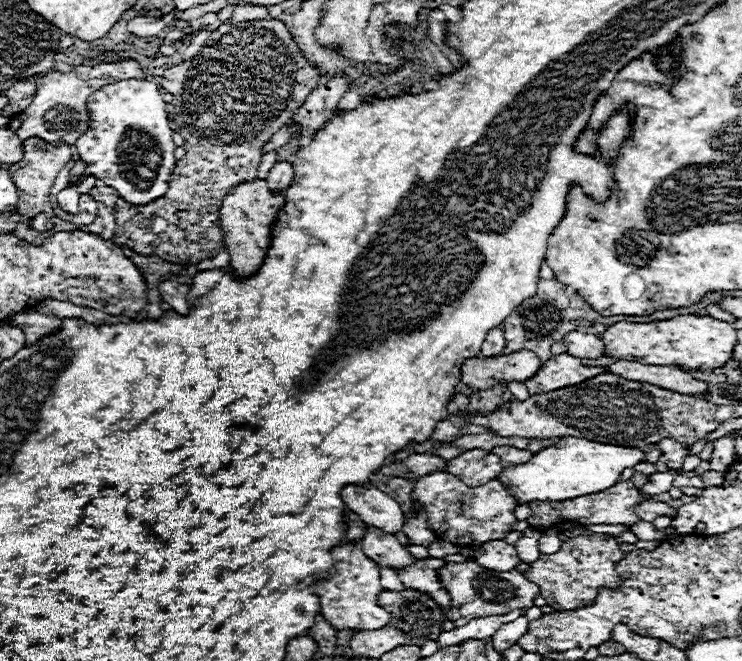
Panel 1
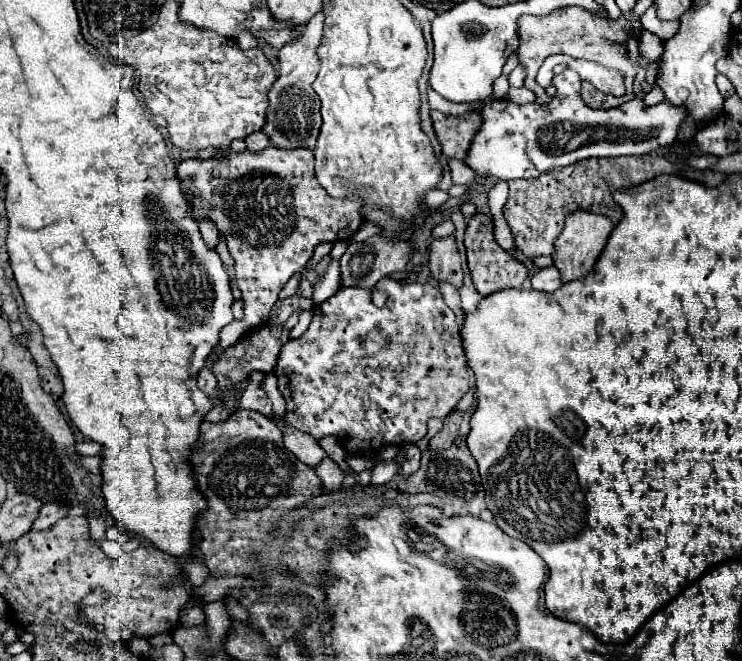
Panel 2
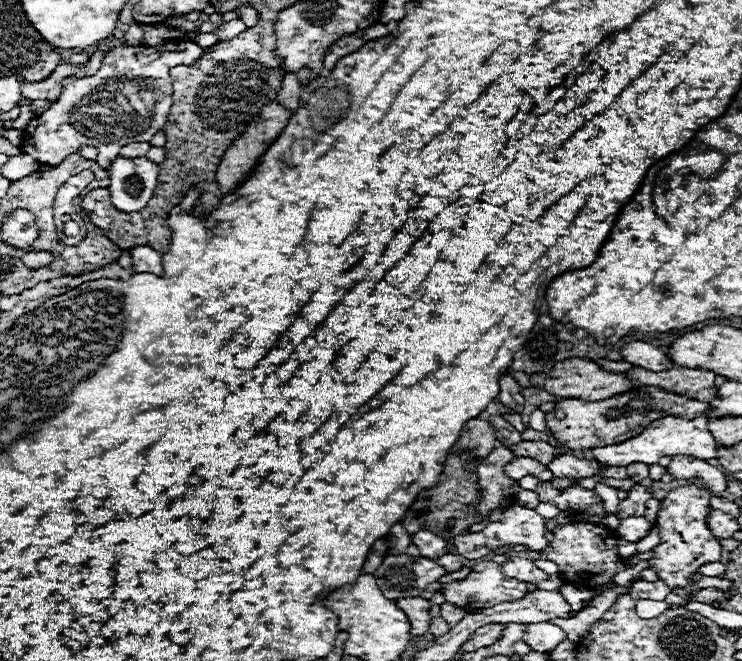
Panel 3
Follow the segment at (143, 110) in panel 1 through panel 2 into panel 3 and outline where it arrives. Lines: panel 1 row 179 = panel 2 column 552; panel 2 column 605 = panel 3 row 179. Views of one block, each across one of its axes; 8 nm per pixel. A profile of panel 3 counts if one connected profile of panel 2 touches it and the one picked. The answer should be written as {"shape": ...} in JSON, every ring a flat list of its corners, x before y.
{"shape":[[118,156,110,168,110,196,112,204,122,212,142,210,156,188,158,164,142,158,122,158]]}

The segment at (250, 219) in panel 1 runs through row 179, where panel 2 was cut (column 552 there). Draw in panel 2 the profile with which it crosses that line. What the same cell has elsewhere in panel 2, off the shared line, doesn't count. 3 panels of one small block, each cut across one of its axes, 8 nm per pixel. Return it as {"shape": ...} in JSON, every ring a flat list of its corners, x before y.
{"shape":[[574,212,566,218,566,226,556,242,556,254,552,254,554,264,558,266,558,270,562,274,562,282,580,280,592,270,592,266,600,258,612,230,614,230,614,222,610,218,598,216,592,212]]}

